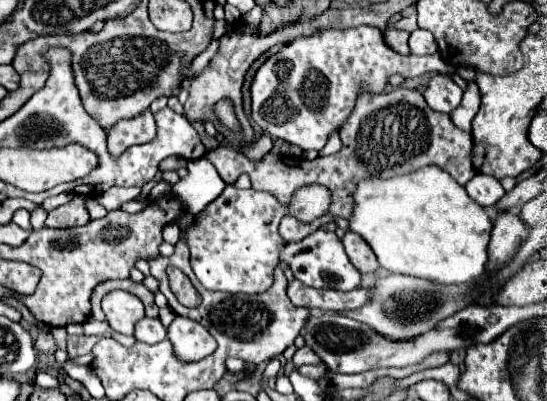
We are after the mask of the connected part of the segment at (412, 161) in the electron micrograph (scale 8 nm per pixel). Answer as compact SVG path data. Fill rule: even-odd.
M393 88L391 92L383 94L373 94L369 90L359 92L355 108L345 126L341 128L341 142L343 148L337 154L321 156L315 160L307 160L303 156L283 156L273 152L263 156L261 160L249 160L241 150L235 150L231 146L219 146L211 150L207 152L207 158L225 182L235 182L243 172L247 172L251 176L251 184L255 190L265 190L273 194L281 204L287 204L291 200L291 194L299 186L311 182L325 184L333 192L331 210L319 222L303 224L291 216L285 216L281 220L279 234L285 242L301 242L301 238L309 236L323 224L333 222L337 216L351 218L355 206L355 188L361 180L367 180L371 176L393 178L399 174L415 172L427 164L435 164L441 170L449 172L461 186L465 186L467 180L475 176L475 168L471 164L471 134L457 128L449 114L441 114L429 108L419 90Z

